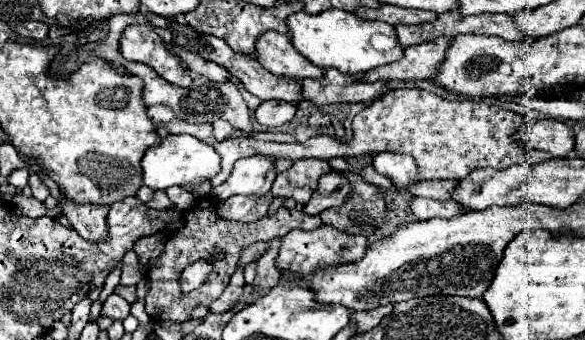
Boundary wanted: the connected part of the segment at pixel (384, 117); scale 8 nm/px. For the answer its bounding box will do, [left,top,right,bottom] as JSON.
[210,88,529,188]

